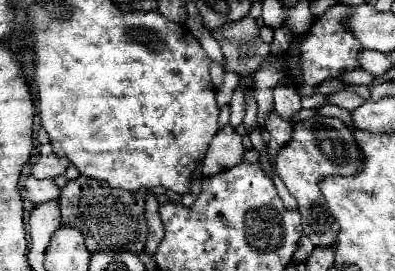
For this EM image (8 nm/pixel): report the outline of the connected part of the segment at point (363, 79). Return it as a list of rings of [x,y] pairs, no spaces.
[[[347,70],[343,76],[341,76],[343,82],[349,82],[349,84],[355,84],[355,86],[367,86],[371,88],[373,86],[373,76],[365,70]]]

